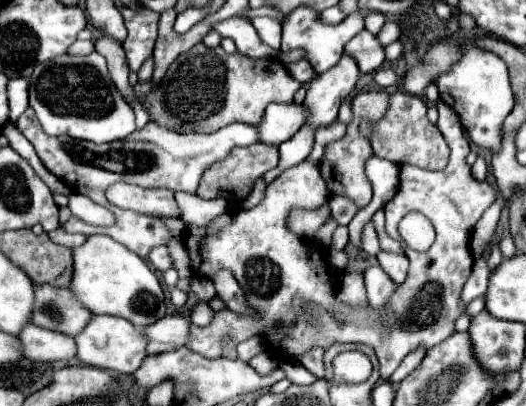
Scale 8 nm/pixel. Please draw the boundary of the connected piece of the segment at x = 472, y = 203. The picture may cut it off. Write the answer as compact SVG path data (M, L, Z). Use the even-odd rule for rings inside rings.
M442 99L436 103L436 109L438 109L438 129L450 147L450 161L442 171L426 171L426 169L420 169L414 165L400 167L400 187L398 187L396 195L384 205L384 213L386 213L386 233L392 239L402 243L406 257L410 259L410 267L408 267L406 283L396 285L396 291L390 297L390 303L384 307L384 311L374 311L374 307L370 307L370 305L344 303L338 297L338 291L334 285L334 269L324 261L326 253L316 243L306 243L290 231L290 227L288 227L290 211L318 209L330 195L324 179L320 177L318 163L302 161L300 165L290 167L284 173L280 173L268 185L266 197L258 207L254 207L250 211L240 209L240 211L224 213L224 215L216 217L208 227L188 227L186 237L184 237L184 245L190 253L192 269L196 273L204 273L204 275L216 273L218 269L230 269L234 273L236 281L240 283L240 287L246 295L246 303L254 311L254 315L238 315L238 313L224 307L214 313L210 325L206 325L206 327L192 325L190 327L190 343L186 343L186 347L206 358L215 359L223 356L222 340L224 338L240 343L240 341L246 341L254 335L266 337L266 331L280 331L284 335L282 341L278 343L280 355L290 357L290 359L300 359L306 351L310 351L310 347L316 347L316 345L328 349L332 343L364 343L376 351L376 357L380 361L380 379L386 381L392 375L392 371L398 367L398 363L404 359L406 353L410 353L418 345L434 347L436 343L450 337L454 333L456 317L464 313L464 307L460 305L460 291L462 291L462 287L472 271L472 263L474 263L472 253L470 253L470 231L484 211L494 203L498 191L494 191L488 183L478 183L472 177L470 165L466 163L466 155L470 153L470 145L464 135L464 127L462 127L462 121L458 119L458 113L452 107L448 107ZM404 211L418 211L432 223L432 227L436 231L436 239L428 251L424 251L424 253L414 251L414 249L406 247L404 241L400 239L398 223L400 223L400 217L404 217Z

